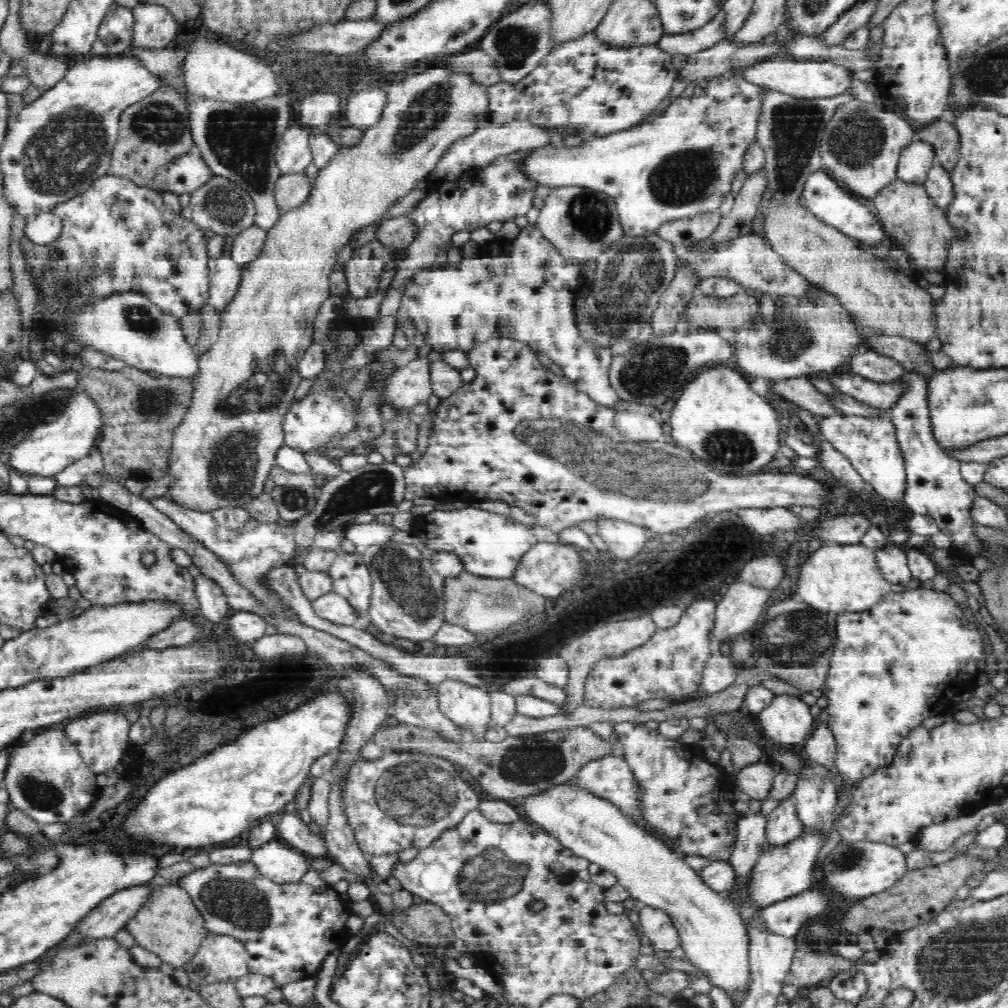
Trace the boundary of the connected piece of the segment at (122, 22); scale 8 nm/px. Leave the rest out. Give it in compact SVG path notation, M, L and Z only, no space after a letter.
M118 7L104 17L101 22L100 30L98 30L98 38L91 47L89 56L120 56L127 48L132 48L132 40L134 40L134 15L132 9L128 7Z

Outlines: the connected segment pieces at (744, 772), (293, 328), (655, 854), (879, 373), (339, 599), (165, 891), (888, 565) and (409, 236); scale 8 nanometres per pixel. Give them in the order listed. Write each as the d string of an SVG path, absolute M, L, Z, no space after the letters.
M760 761L748 764L730 777L739 790L747 793L751 799L764 801L768 798L775 777L774 769Z
M446 62L442 66L426 68L422 74L416 74L414 77L410 77L404 84L394 84L388 89L389 94L387 95L386 108L384 108L384 112L382 112L382 116L376 121L376 124L365 130L364 136L360 138L358 144L354 145L354 148L350 148L349 146L340 147L340 154L336 153L336 156L328 162L327 168L319 170L318 177L316 180L313 180L310 196L308 196L306 202L302 203L302 206L298 206L298 208L287 212L286 216L280 216L277 224L267 230L267 239L261 248L260 254L256 257L256 260L249 262L244 267L242 280L236 296L229 302L229 305L224 310L225 312L220 314L221 327L217 341L206 352L198 355L198 373L192 377L193 398L190 401L188 414L186 414L184 422L182 422L181 426L178 426L174 434L169 462L170 470L167 472L167 474L170 473L170 475L173 475L173 483L167 490L166 496L170 500L177 502L180 506L201 512L209 512L220 508L244 507L246 503L249 503L258 495L262 494L263 486L268 480L272 468L276 466L275 452L285 444L282 420L288 410L290 410L290 406L296 404L296 388L300 380L302 380L300 373L298 373L298 361L303 357L310 343L312 343L312 333L314 332L314 321L316 314L318 314L318 306L330 294L329 276L331 269L337 263L340 250L352 238L352 234L356 230L360 230L360 228L376 222L386 212L386 208L390 208L400 196L404 196L406 192L410 192L412 188L416 187L418 180L424 181L424 176L428 176L428 172L432 174L437 168L436 164L442 158L442 154L446 152L446 148L454 140L472 134L476 129L477 118L484 116L488 112L489 99L487 98L486 87L475 82L470 74L453 72L447 66Z
M572 781L563 782L542 792L525 796L520 800L520 808L524 810L528 820L538 824L555 836L566 848L591 863L602 866L603 869L616 875L617 882L630 891L642 905L658 908L669 914L674 926L678 929L681 947L686 952L686 958L707 975L711 986L717 986L726 991L727 995L747 996L752 982L749 966L749 936L742 917L734 902L726 894L712 890L691 867L680 858L677 852L667 848L658 836L647 836L642 828L627 820L622 812L610 802L600 800L594 793L586 792L580 785Z
M870 349L854 354L847 367L852 372L877 383L899 380L905 372L905 368L894 357L888 357Z
M334 591L330 594L324 594L322 598L318 598L311 603L314 612L331 623L362 627L362 622L358 619L358 613L356 613L356 607Z
M177 884L156 887L150 900L140 908L136 916L128 919L125 929L134 936L138 946L154 952L160 960L174 967L189 963L209 933L205 920L201 912L194 908L188 891Z
M895 544L876 550L877 564L885 580L897 585L912 582L908 553L907 549Z
M406 216L392 217L382 222L382 226L377 228L375 240L382 244L383 248L388 248L391 252L405 249L410 246L415 236L414 224L407 220Z

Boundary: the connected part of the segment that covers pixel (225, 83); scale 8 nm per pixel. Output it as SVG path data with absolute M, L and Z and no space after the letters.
M196 36L185 48L188 53L182 70L185 86L190 94L232 103L254 103L280 94L276 74L264 60L222 41L218 44L216 39Z

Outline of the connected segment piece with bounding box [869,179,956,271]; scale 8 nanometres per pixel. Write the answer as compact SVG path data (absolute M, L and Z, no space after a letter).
M897 180L882 188L869 201L884 232L894 236L898 246L909 256L909 264L914 268L938 270L945 268L948 252L956 235L944 211L934 203L923 185L915 185Z

